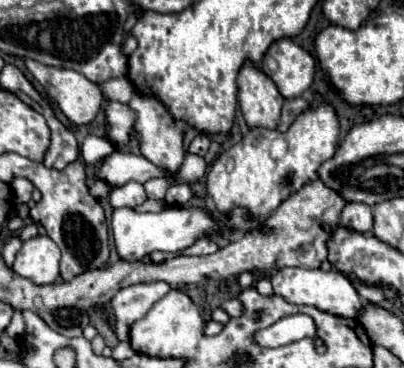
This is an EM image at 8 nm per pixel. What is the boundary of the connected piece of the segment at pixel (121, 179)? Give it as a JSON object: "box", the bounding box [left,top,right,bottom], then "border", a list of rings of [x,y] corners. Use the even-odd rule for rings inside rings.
{"box":[98,150,176,188],"border":[[[118,150],[110,154],[98,170],[98,178],[110,184],[112,188],[124,186],[130,180],[144,184],[148,178],[174,178],[174,176],[176,172],[164,172],[164,168],[156,168],[144,156],[126,154]]]}

